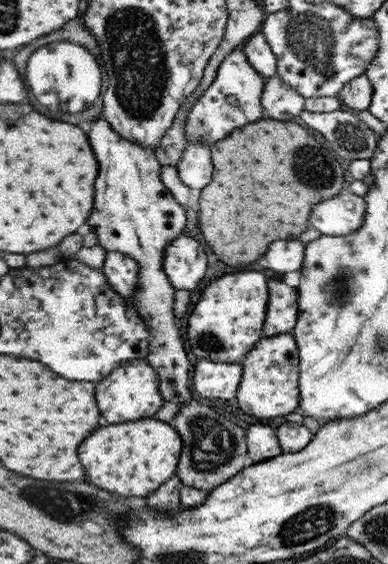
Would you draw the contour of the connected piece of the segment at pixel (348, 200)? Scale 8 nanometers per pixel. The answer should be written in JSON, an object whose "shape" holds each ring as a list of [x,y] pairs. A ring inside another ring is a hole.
{"shape":[[[348,191],[342,197],[334,197],[324,201],[314,209],[314,229],[322,236],[345,236],[357,232],[365,222],[365,212],[368,206],[365,198]]]}

